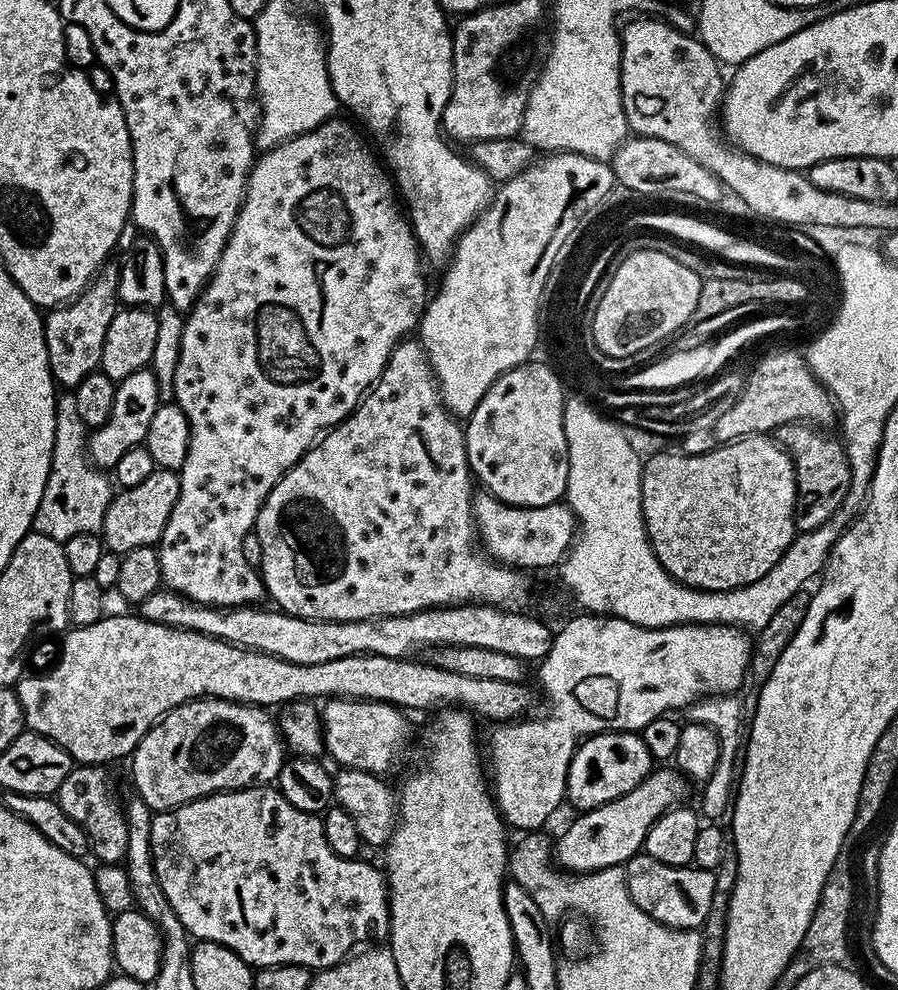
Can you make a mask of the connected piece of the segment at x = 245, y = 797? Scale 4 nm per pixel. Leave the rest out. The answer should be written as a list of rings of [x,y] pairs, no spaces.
[[[253,786],[215,792],[212,796],[203,796],[201,800],[179,804],[177,808],[171,808],[168,812],[155,813],[150,830],[150,846],[154,870],[158,874],[158,882],[162,882],[162,894],[166,894],[170,906],[174,906],[174,914],[178,914],[178,922],[182,922],[184,931],[189,937],[197,941],[218,942],[234,950],[234,954],[238,954],[238,958],[251,964],[253,969],[269,968],[279,964],[297,964],[309,970],[333,968],[334,965],[348,959],[350,953],[357,947],[356,940],[366,939],[368,931],[387,933],[388,881],[385,873],[379,867],[376,869],[374,865],[367,864],[364,858],[351,860],[334,854],[334,850],[330,850],[330,842],[326,842],[323,819],[315,812],[303,812],[290,806],[290,802],[286,802],[286,798],[275,787]]]

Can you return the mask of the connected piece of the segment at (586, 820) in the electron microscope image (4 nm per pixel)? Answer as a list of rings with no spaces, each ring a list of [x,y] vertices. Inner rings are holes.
[[[660,766],[648,773],[648,776],[639,784],[634,786],[624,796],[616,800],[611,800],[609,804],[603,804],[597,808],[591,808],[588,812],[581,812],[575,818],[576,821],[565,830],[554,844],[554,860],[561,869],[567,870],[572,874],[581,872],[597,872],[603,868],[615,868],[627,865],[628,861],[639,853],[644,847],[644,839],[650,830],[652,823],[663,816],[669,808],[681,803],[680,795],[684,792],[686,780],[679,771],[673,770],[668,766]]]

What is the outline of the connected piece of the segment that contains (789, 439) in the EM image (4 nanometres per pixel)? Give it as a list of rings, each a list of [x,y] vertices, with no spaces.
[[[807,422],[783,424],[774,429],[774,439],[789,456],[796,470],[796,530],[797,533],[812,532],[833,519],[836,508],[843,505],[850,488],[848,454],[839,439],[827,436],[827,431]]]

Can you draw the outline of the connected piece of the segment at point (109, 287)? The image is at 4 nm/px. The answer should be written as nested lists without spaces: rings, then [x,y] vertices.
[[[105,263],[76,299],[61,304],[59,308],[51,309],[44,316],[48,365],[53,380],[61,389],[74,390],[88,377],[89,372],[95,372],[100,367],[102,342],[106,342],[106,330],[110,330],[110,322],[120,304],[118,298],[120,264],[112,263]]]

